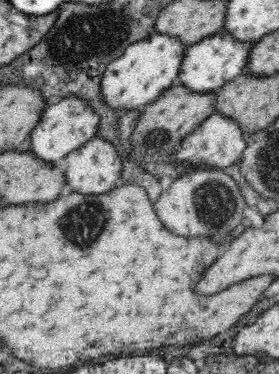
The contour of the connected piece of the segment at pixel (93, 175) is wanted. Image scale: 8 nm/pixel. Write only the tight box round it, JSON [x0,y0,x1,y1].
[63,137,122,194]

